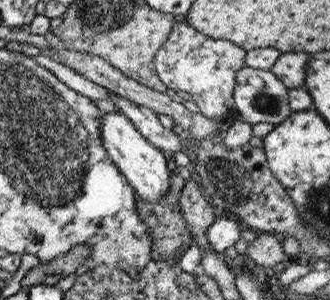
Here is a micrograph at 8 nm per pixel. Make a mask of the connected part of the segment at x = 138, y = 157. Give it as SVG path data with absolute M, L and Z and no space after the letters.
M101 112L99 130L108 158L120 172L120 176L126 179L130 188L134 189L138 199L149 204L155 204L162 199L170 187L170 171L167 169L167 163L161 151L156 146L150 145L136 131L132 122L118 112Z

